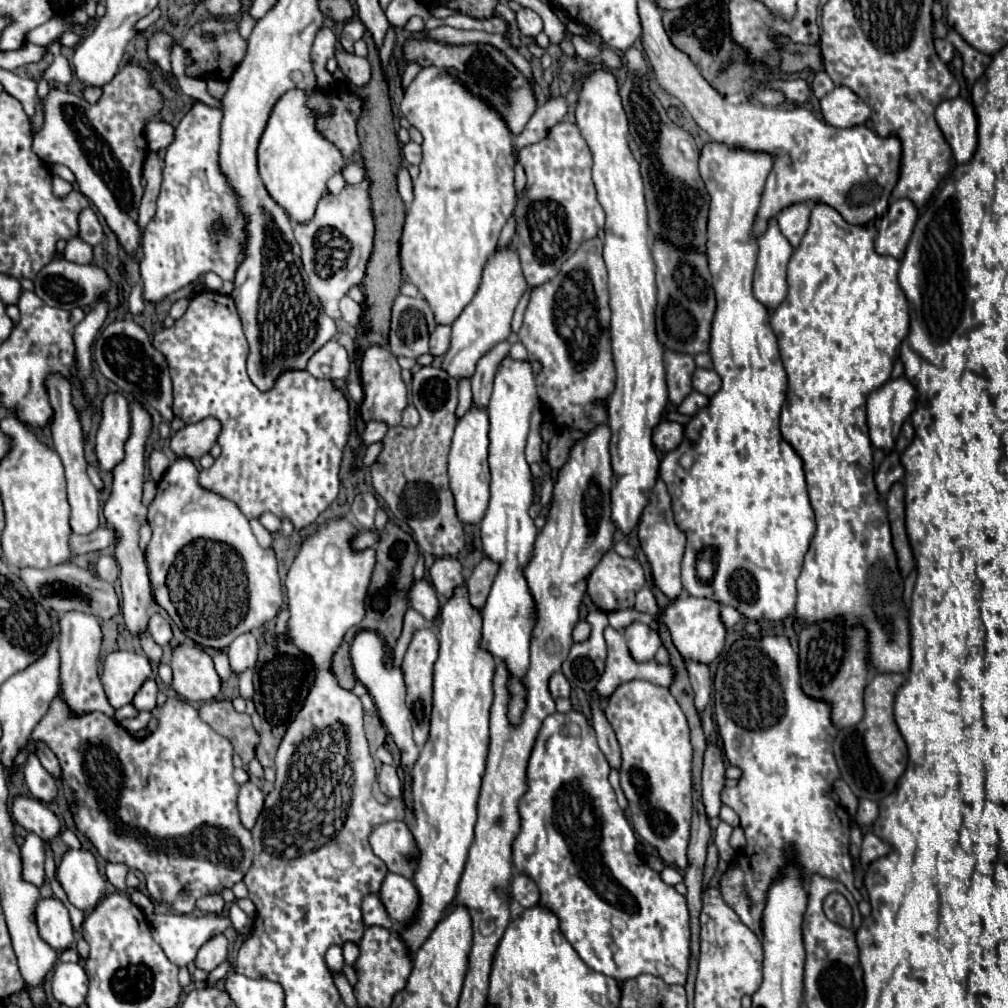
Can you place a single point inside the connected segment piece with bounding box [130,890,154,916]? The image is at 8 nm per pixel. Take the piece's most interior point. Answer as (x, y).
(138, 898)

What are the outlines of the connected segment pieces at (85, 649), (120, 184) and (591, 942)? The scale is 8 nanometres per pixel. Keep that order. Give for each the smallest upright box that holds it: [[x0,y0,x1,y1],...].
[[58,613,114,717],[32,63,162,261],[512,711,690,985]]

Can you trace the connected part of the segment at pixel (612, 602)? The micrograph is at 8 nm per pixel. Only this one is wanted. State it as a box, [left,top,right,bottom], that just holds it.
[586,549,646,613]

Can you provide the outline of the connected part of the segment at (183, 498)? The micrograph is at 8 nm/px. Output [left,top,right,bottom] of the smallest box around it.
[146,457,284,651]

